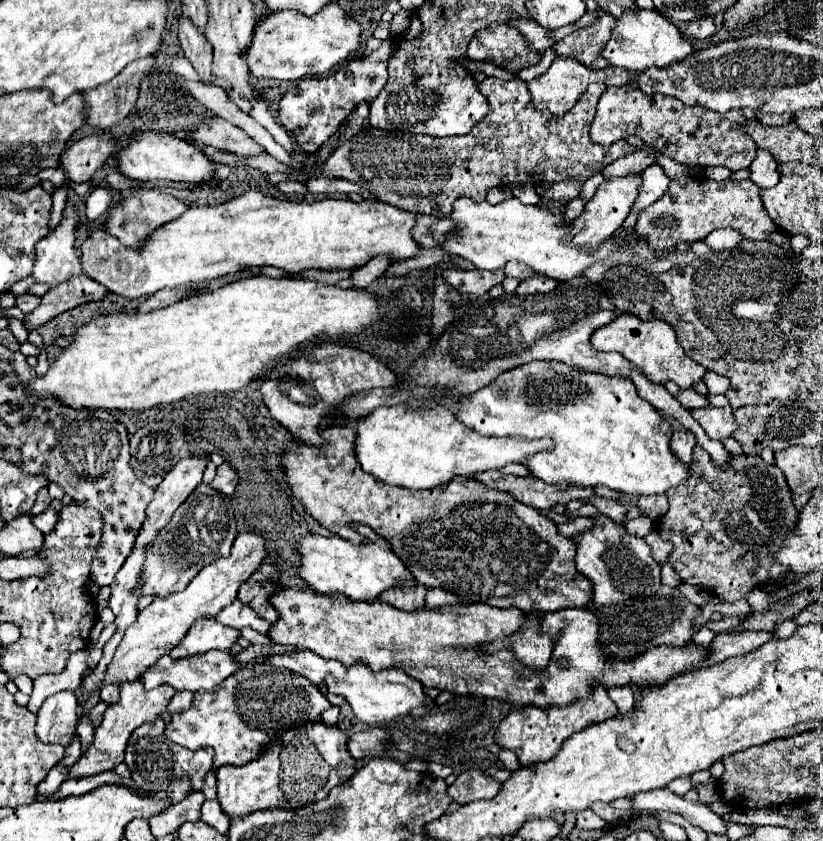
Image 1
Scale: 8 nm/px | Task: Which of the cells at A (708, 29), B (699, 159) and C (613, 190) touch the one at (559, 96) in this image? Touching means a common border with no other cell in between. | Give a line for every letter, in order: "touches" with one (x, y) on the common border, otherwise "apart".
A: apart
B: touches (618, 86)
C: apart

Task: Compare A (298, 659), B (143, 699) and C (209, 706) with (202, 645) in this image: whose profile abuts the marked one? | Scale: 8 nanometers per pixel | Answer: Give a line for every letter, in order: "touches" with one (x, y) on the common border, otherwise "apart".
A: apart
B: apart
C: apart

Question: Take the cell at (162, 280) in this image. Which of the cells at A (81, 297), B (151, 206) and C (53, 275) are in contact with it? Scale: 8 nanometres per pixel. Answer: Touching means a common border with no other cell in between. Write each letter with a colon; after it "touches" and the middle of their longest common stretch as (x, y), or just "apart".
A: touches (96, 281)
B: touches (148, 237)
C: touches (80, 265)

